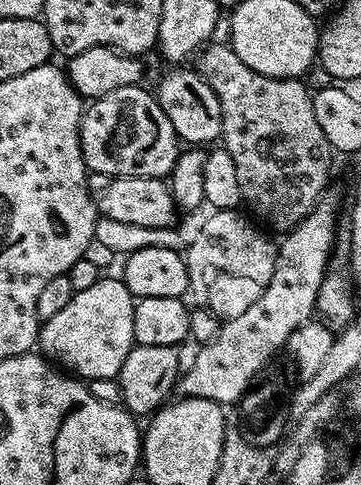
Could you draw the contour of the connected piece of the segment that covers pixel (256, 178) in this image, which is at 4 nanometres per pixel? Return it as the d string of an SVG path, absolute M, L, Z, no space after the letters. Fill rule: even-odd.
M223 53L205 54L201 76L211 84L219 100L223 116L221 141L237 167L239 196L242 204L247 204L265 224L282 231L293 230L324 196L323 188L331 177L331 144L321 131L321 123L317 123L312 94L307 94L302 80L266 77L252 71L244 61L230 60Z

